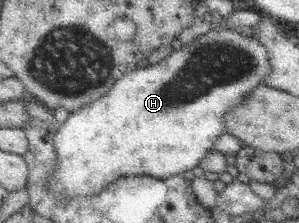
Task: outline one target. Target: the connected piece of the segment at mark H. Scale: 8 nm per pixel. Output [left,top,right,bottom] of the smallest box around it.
[48,28,271,199]

